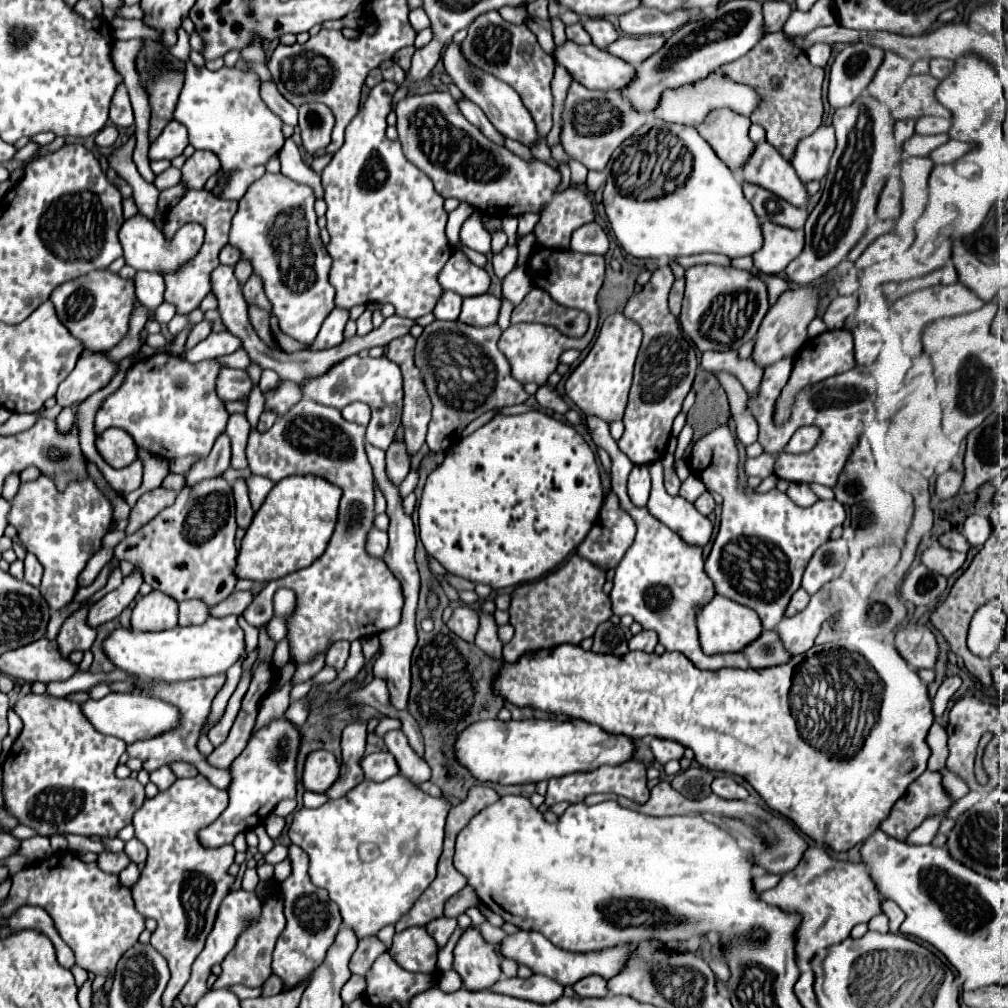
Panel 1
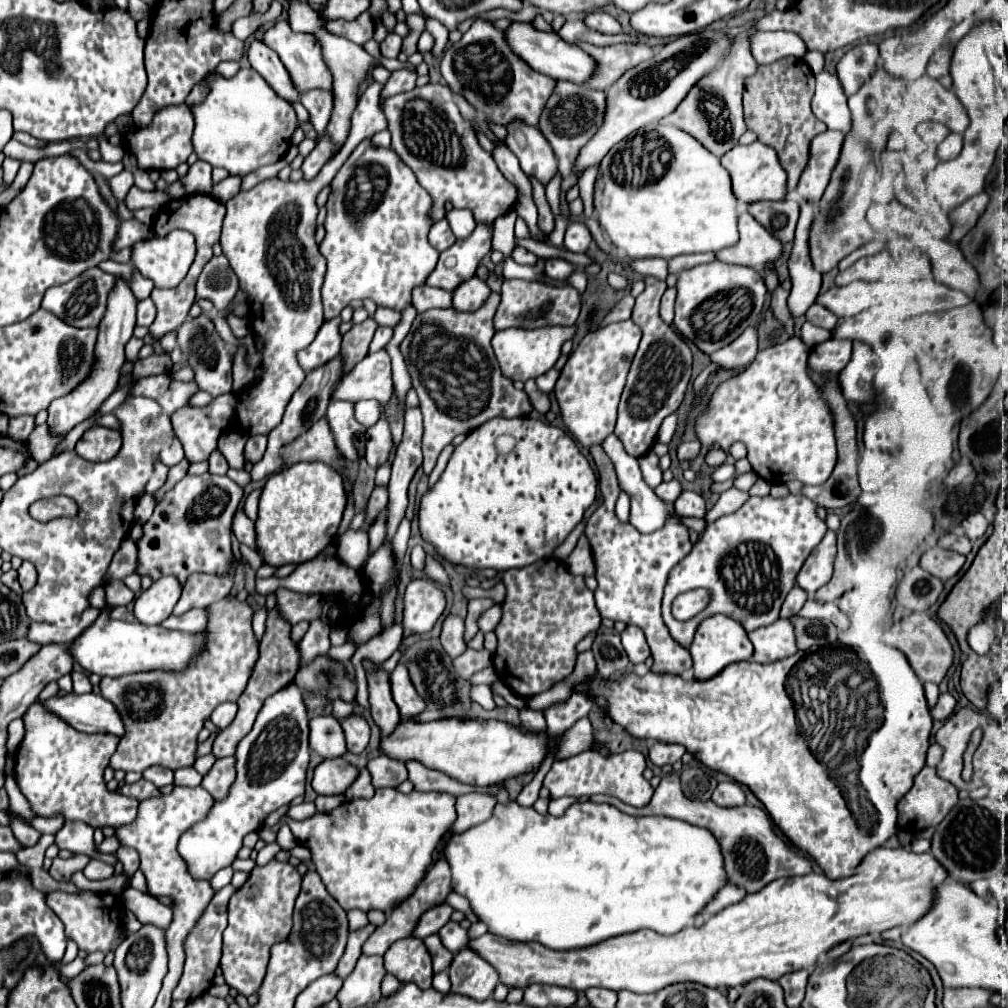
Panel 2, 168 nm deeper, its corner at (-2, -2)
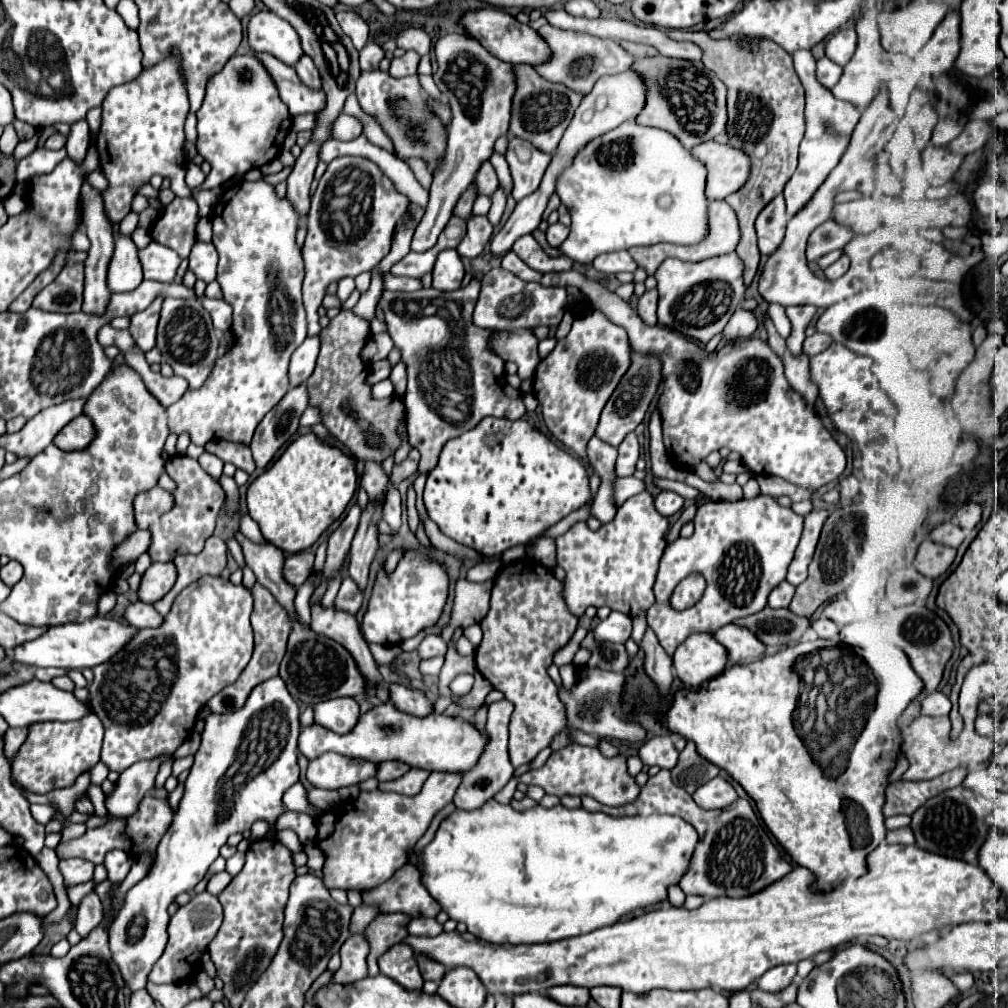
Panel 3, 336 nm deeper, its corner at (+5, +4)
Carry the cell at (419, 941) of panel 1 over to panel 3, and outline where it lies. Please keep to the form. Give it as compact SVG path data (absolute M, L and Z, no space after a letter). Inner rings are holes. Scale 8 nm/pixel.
M393 945L383 957L379 957L379 969L407 991L417 991L423 987L419 967L409 945Z

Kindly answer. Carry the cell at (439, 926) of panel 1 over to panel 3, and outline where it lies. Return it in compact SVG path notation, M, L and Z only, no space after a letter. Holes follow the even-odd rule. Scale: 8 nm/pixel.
M423 955L417 957L417 963L419 963L419 969L421 969L421 977L423 977L425 981L435 981L435 983L439 983L439 981L443 979L443 975L445 975L443 965L439 965L439 963L423 957Z

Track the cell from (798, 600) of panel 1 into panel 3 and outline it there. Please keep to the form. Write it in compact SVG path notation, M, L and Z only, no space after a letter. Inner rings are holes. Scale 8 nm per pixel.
M783 581L783 583L779 583L779 585L769 593L769 603L767 603L767 605L769 605L769 607L773 607L773 609L787 607L787 605L791 603L793 593L795 593L795 587L793 587L791 583Z

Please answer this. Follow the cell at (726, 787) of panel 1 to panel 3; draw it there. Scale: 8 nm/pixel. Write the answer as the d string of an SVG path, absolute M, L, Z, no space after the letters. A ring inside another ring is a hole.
M715 777L709 783L701 785L693 793L693 801L703 809L725 809L737 799L737 793L729 781L723 777Z

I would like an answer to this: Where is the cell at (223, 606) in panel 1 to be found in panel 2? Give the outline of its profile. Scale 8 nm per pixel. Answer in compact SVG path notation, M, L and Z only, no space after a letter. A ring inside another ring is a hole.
M190 609L182 617L168 617L162 627L166 629L178 629L178 631L188 631L188 633L198 633L208 627L208 613L206 609Z

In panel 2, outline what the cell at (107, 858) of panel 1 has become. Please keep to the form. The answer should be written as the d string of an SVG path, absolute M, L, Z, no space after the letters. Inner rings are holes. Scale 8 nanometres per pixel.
M92 859L86 867L84 867L84 875L88 879L108 879L114 875L114 865L108 865L104 861Z

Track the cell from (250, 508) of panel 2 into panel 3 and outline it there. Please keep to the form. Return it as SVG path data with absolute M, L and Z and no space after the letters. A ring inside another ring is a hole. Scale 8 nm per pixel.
M243 515L241 517L241 523L239 523L239 531L249 539L249 541L255 541L255 543L267 543L259 531L259 525L249 517L249 515Z

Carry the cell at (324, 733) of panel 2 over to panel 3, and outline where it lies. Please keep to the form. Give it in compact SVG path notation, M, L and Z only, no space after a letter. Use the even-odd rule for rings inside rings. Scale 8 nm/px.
M391 703L377 705L369 709L367 713L359 715L359 721L351 733L337 735L329 729L323 729L321 725L311 725L301 731L299 735L299 751L313 761L321 753L333 751L351 759L365 759L373 763L383 761L403 761L411 767L419 767L425 771L469 771L479 755L483 753L483 747L487 743L487 735L479 733L471 723L461 719L451 719L439 713L433 713L429 717L415 717L409 713L403 713L395 709Z

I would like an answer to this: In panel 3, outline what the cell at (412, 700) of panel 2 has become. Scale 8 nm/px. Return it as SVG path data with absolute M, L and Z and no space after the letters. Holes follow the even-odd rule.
M397 683L391 685L389 691L391 691L391 701L399 711L411 713L415 717L427 717L433 713L433 703L421 691L415 691Z

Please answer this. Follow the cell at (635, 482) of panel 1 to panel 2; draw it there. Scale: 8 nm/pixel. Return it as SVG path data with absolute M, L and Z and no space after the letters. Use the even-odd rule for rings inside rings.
M626 491L620 493L618 501L616 501L616 513L620 515L620 521L628 521L630 519L630 495Z

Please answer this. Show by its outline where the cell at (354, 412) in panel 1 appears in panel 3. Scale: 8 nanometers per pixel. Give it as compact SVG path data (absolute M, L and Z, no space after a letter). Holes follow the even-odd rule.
M383 379L383 381L373 385L373 397L375 399L385 399L385 397L391 397L393 393L395 393L395 387L393 387L391 379Z

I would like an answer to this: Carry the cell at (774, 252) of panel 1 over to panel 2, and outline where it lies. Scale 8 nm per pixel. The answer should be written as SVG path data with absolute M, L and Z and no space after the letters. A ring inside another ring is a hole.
M748 211L740 213L738 229L740 241L734 247L718 251L718 261L764 269L766 263L776 265L776 261L784 255L784 245L778 243L778 239L774 239L774 235L770 235L762 225L758 225Z

